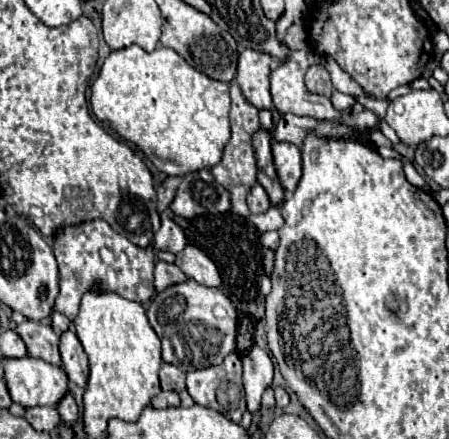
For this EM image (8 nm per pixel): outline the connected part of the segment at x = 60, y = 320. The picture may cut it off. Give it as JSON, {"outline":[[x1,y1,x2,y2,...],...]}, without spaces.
{"outline":[[53,313,53,317,51,317,51,327,53,327,53,331,57,333,57,335,61,335,63,331,67,331,69,329,69,325,71,325,71,321,63,315,63,313]]}

